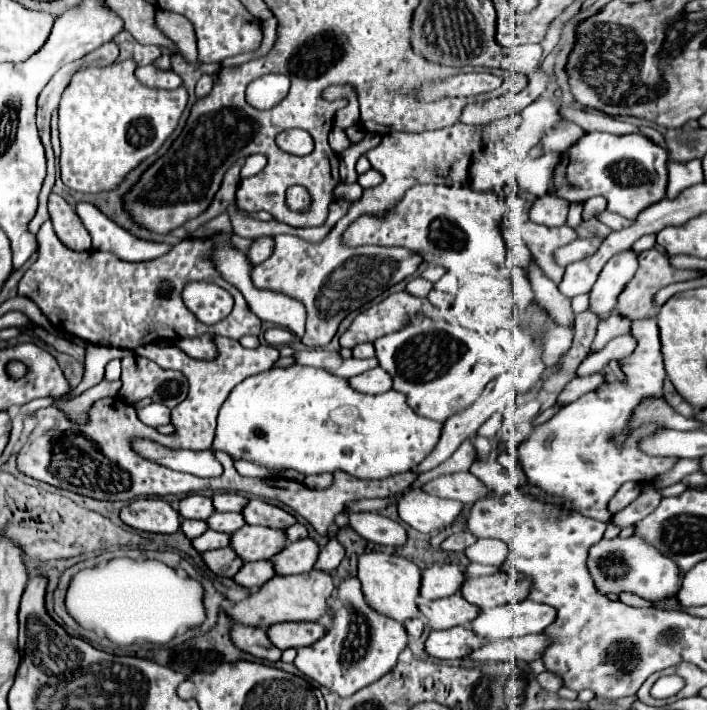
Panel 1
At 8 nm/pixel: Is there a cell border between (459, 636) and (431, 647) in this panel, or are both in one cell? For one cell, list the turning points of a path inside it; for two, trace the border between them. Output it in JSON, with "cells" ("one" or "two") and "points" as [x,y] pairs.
{"cells":"one","points":[[446,649]]}

